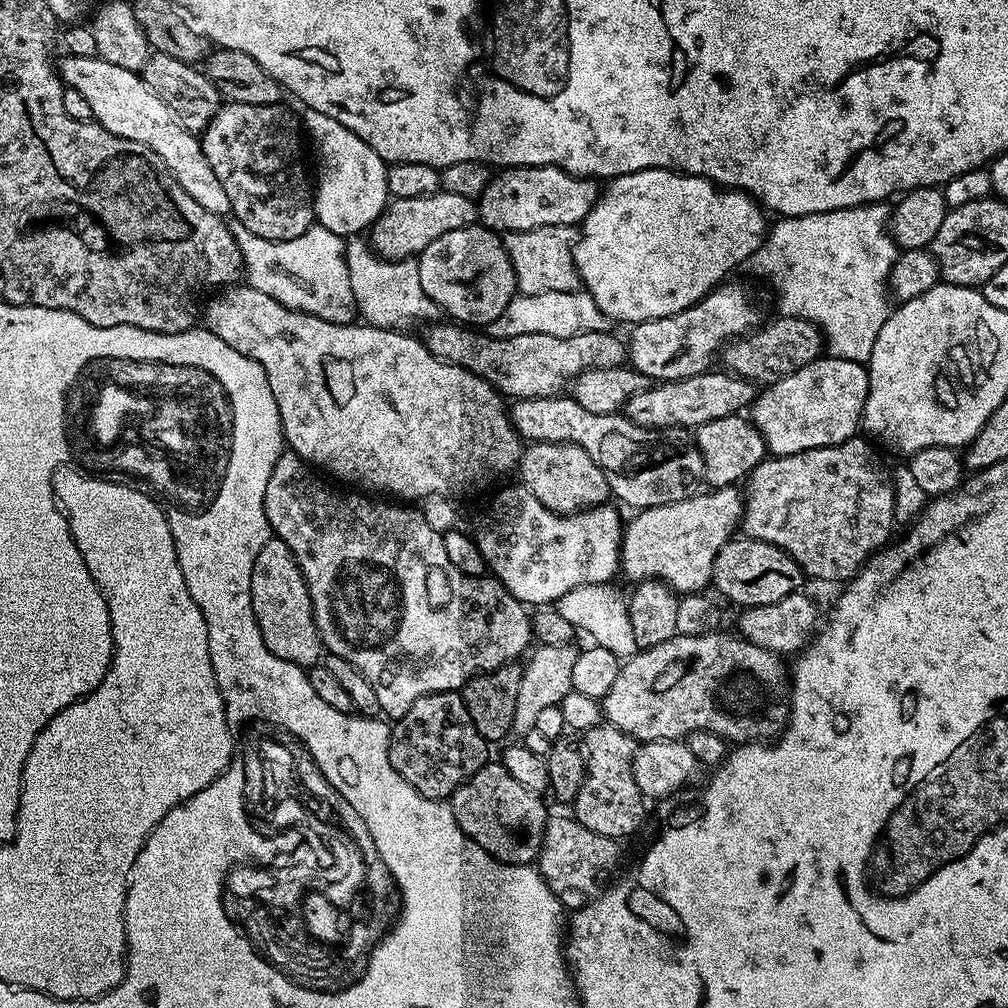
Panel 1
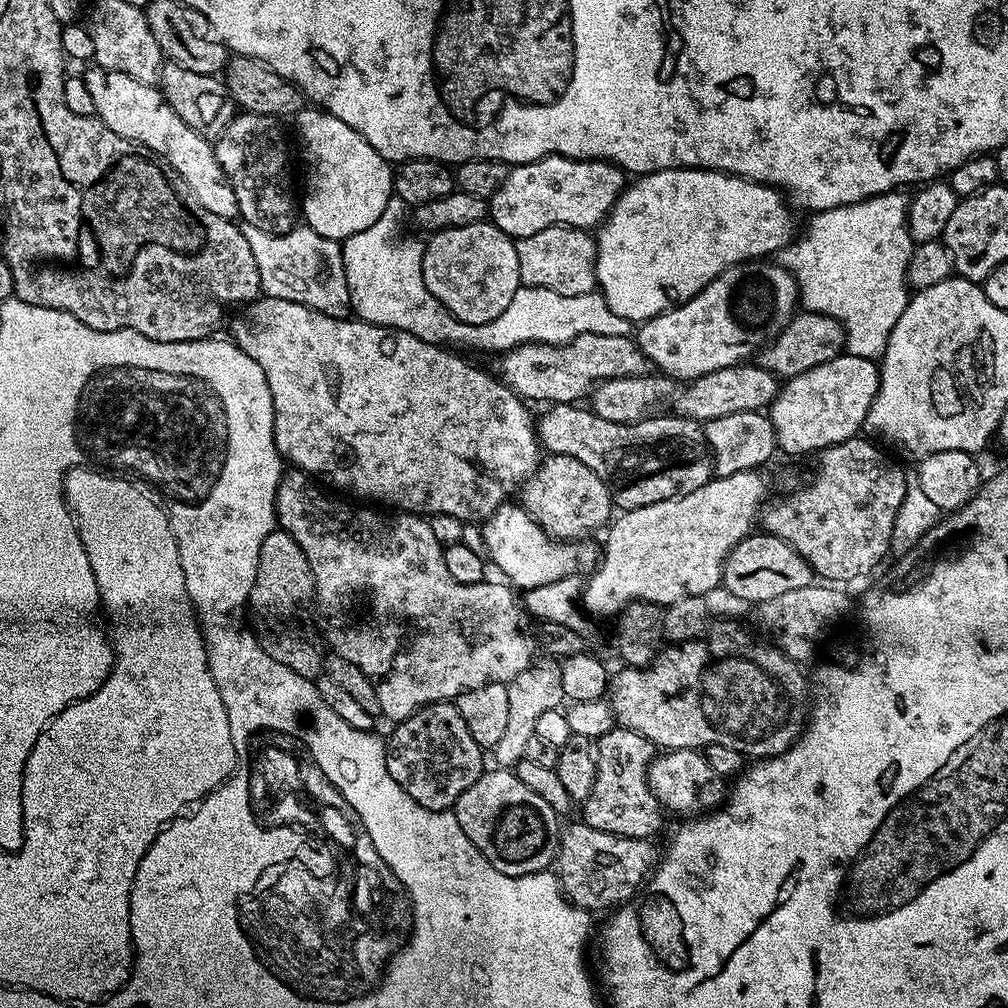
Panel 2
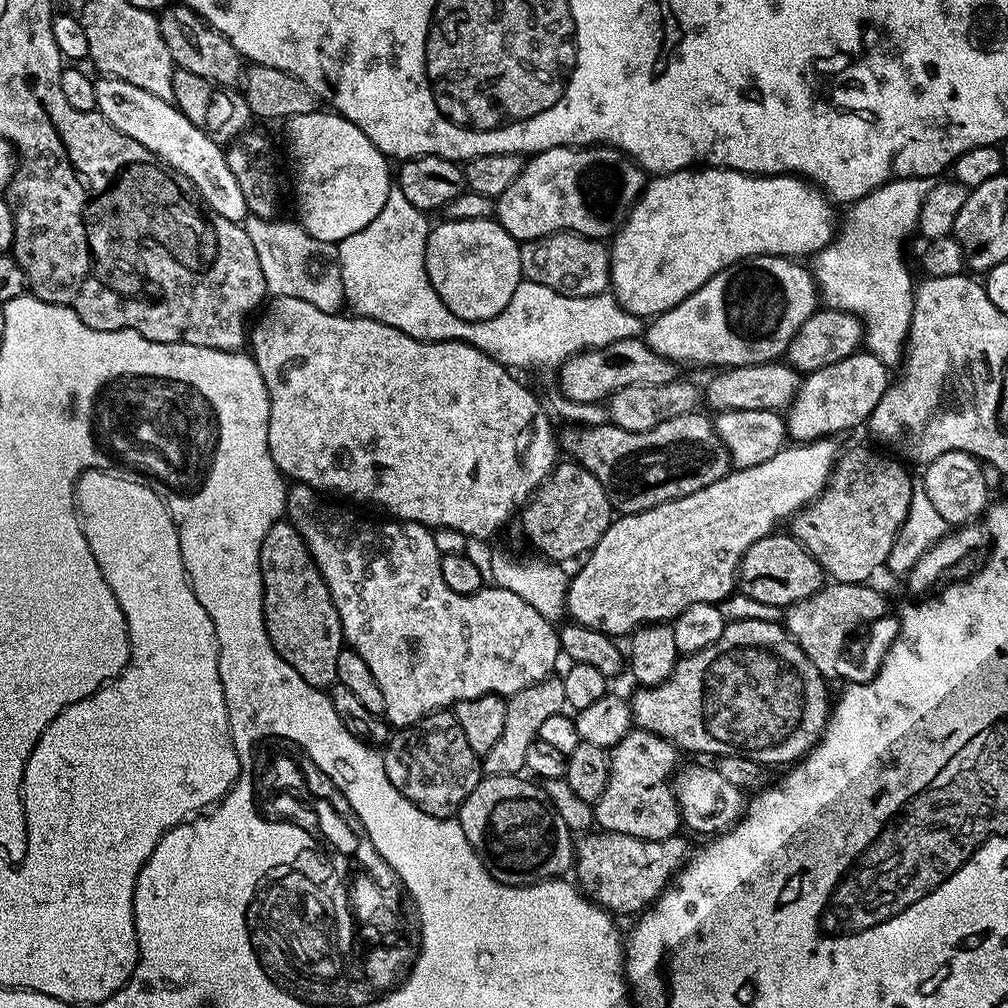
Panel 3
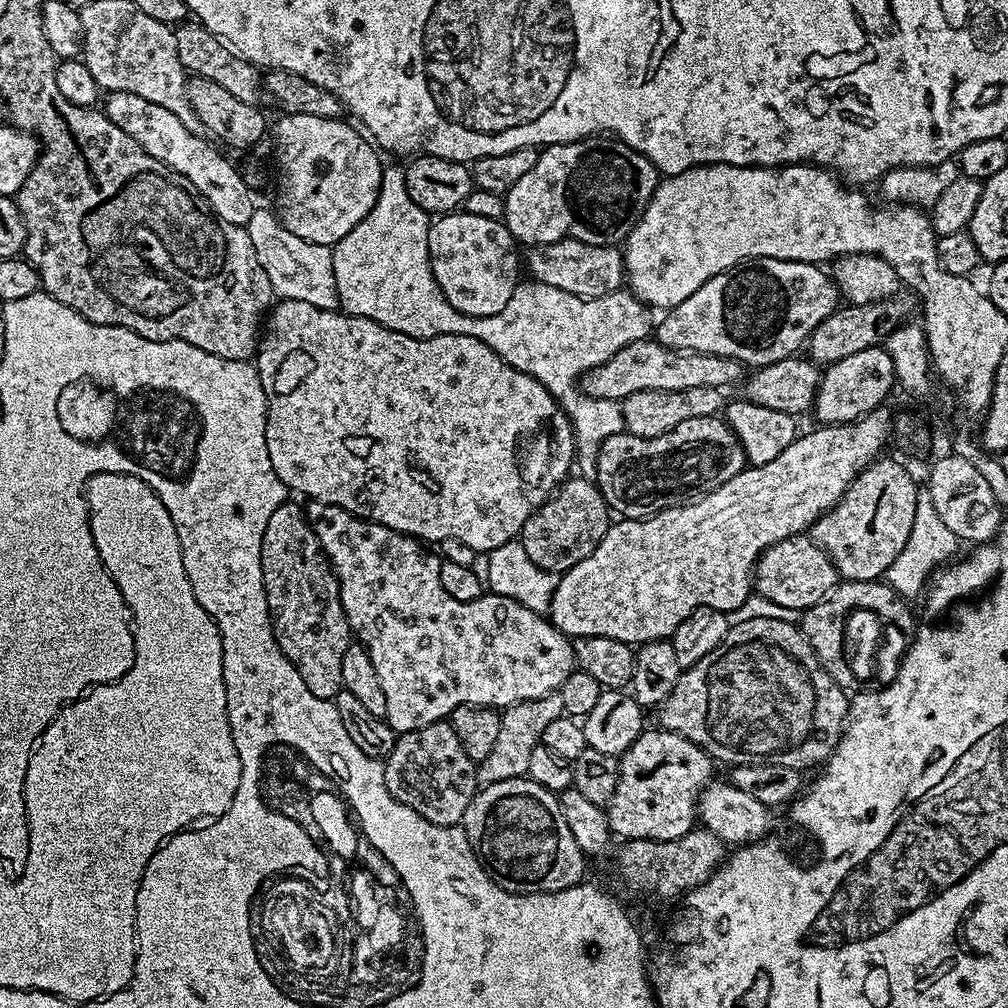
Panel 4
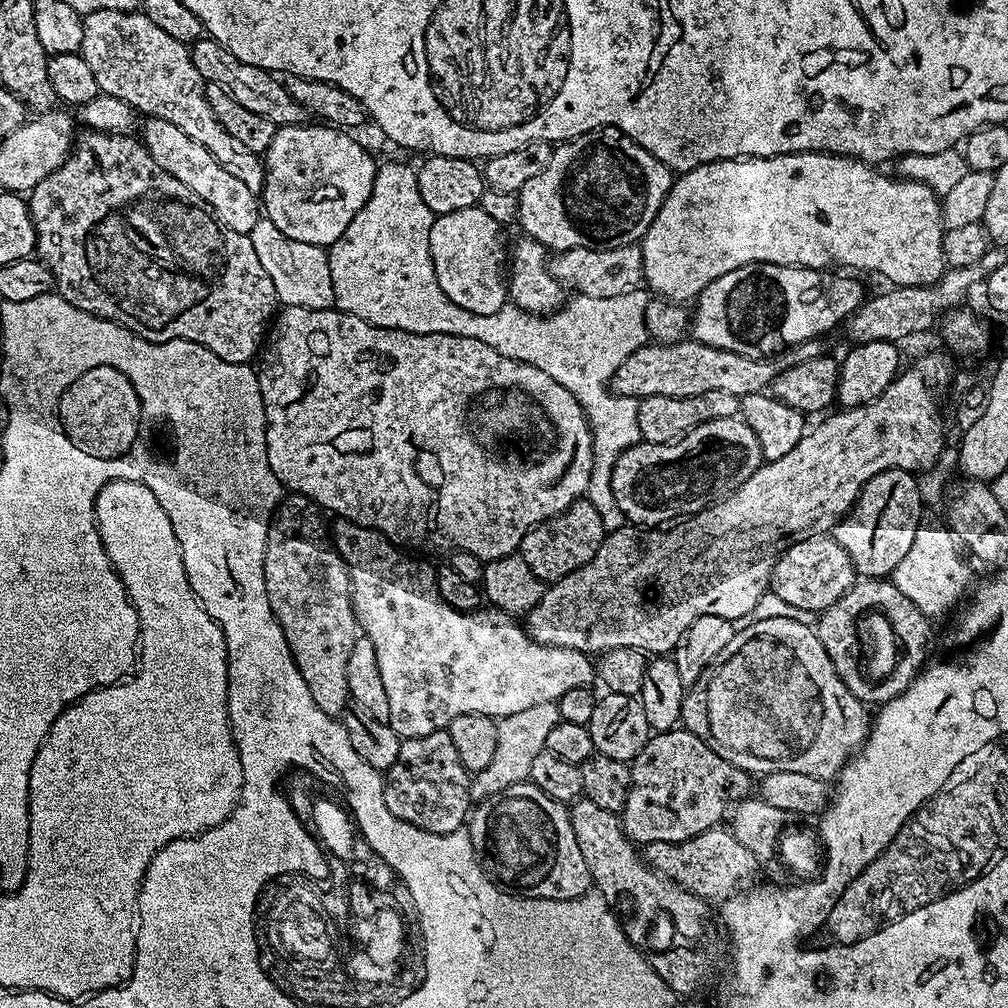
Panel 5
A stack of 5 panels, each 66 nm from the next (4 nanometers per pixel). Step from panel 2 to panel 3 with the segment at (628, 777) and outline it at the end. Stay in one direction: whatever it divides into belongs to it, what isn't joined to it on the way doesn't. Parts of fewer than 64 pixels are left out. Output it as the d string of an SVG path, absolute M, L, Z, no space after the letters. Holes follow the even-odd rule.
M633 727L607 753L609 778L605 792L594 803L594 820L603 831L630 834L643 840L661 840L681 831L673 780L681 763L675 744L645 728Z

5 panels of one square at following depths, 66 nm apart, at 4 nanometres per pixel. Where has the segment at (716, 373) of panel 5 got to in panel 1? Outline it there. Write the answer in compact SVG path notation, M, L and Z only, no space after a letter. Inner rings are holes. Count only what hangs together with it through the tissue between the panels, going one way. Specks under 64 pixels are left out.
M432 322L423 329L425 332L422 333L422 339L430 354L482 377L505 398L529 400L543 396L559 396L578 374L591 368L606 370L608 366L625 363L628 358L625 341L619 340L615 331L579 332L573 336L518 334L498 338L480 330L473 330L460 322L444 323Z

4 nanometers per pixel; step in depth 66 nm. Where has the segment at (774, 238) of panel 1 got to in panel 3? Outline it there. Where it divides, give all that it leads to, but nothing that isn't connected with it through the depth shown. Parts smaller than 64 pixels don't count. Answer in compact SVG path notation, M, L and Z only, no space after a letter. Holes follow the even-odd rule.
M907 176L892 180L881 188L875 188L847 209L848 217L843 217L832 241L810 260L810 271L816 280L819 299L829 308L854 314L864 324L863 347L874 358L889 366L899 365L906 351L908 325L912 323L912 302L914 299L914 280L908 273L904 261L904 239L917 231L920 211L928 197L933 181L922 176Z

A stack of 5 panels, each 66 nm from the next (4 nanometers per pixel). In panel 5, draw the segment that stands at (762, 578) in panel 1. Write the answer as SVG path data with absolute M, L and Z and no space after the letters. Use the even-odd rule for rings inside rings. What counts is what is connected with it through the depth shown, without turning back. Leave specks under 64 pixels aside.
M817 534L796 540L781 552L772 571L770 590L782 598L782 602L806 614L819 614L834 606L842 594L852 589L857 579L858 573L850 562L850 554L846 554L831 535Z

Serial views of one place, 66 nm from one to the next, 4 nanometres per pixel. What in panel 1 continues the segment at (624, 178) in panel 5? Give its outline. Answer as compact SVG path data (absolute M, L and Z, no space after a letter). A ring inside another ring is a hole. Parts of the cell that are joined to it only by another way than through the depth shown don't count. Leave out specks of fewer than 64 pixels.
M553 164L508 166L493 175L480 195L478 220L483 227L497 234L534 230L538 226L580 226L596 205L596 184L595 179L575 176Z

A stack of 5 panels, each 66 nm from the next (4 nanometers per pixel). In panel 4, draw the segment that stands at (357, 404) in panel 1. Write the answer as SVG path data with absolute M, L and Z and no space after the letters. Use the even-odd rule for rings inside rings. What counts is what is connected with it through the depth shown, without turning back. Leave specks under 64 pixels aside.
M281 300L281 304L279 301L267 313L254 363L268 403L266 454L270 454L270 466L274 466L274 474L278 474L285 488L293 493L301 492L308 500L350 510L350 514L361 516L363 520L373 520L421 542L458 538L458 542L466 542L466 546L473 548L477 554L487 554L517 539L526 518L537 512L548 501L548 497L569 479L573 471L572 460L574 464L578 456L578 445L567 414L561 410L560 403L552 397L550 390L542 386L542 382L502 362L502 358L498 358L498 354L494 354L486 342L478 342L478 338L470 338L466 334L442 334L419 340L410 338L410 334L390 330L370 318L349 316L340 310L311 304L309 300Z

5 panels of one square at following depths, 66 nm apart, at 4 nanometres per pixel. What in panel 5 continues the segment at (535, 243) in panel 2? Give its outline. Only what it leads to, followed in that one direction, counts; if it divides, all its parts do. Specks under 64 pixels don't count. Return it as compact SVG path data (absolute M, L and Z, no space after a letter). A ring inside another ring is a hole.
M636 244L621 248L575 248L552 252L548 269L565 289L590 298L618 298L618 294L637 291L644 284L644 263Z

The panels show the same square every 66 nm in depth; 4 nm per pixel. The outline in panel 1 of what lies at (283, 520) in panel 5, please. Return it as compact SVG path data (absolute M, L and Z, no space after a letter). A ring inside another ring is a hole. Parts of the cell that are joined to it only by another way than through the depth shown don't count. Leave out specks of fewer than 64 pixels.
M270 538L262 550L258 550L258 558L254 558L254 570L250 574L250 602L262 642L266 642L266 650L270 650L270 654L305 670L321 663L326 649L314 622L310 590L286 542Z

